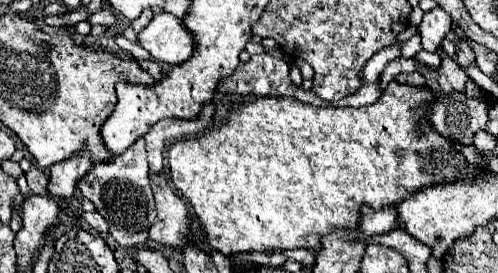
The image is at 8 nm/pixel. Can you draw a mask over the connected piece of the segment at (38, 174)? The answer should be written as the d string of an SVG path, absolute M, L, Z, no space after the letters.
M31 167L27 173L25 173L25 177L27 177L27 183L29 183L29 189L31 189L31 193L41 193L41 195L47 195L45 191L47 191L47 181L49 181L49 175L47 175L47 171L45 169L39 169L39 167Z

